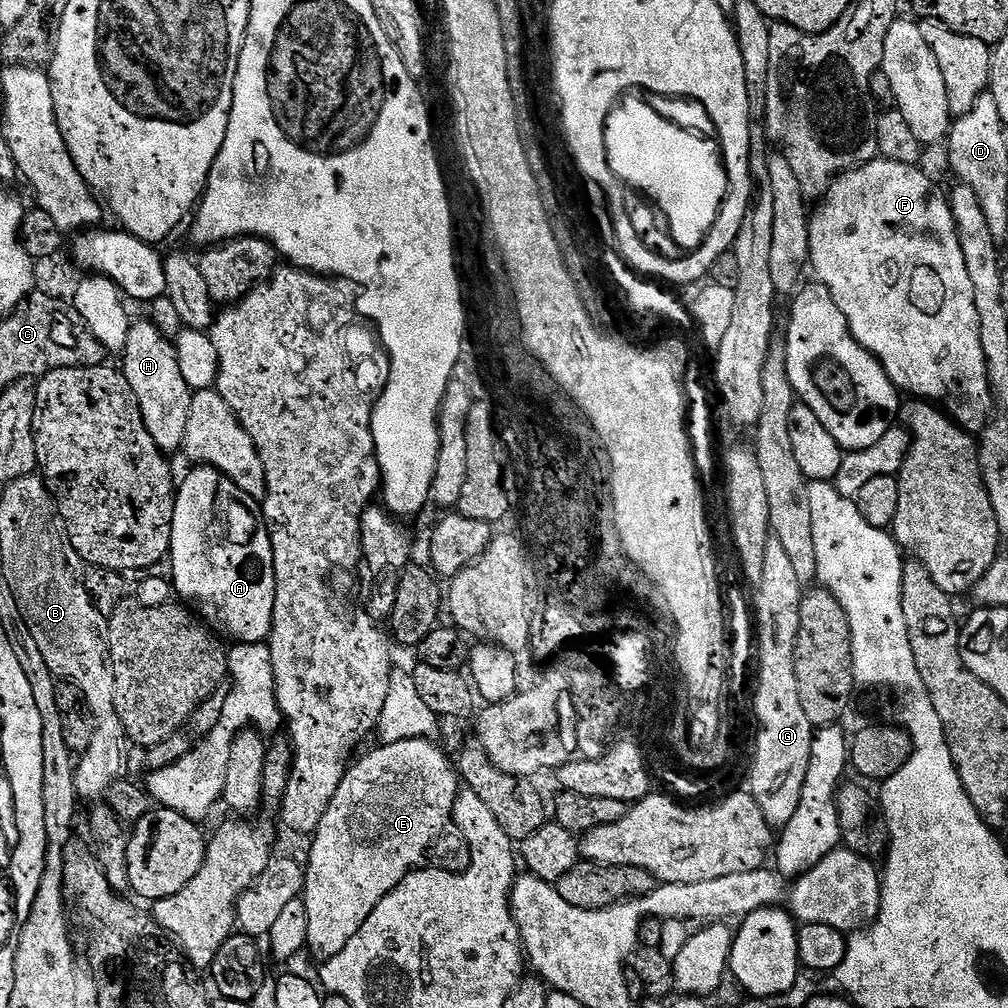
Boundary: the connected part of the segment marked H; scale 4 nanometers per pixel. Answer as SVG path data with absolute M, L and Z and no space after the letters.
M144 318L129 327L122 359L124 377L138 398L138 406L142 410L146 430L150 430L150 438L154 438L161 452L179 453L184 447L194 392L188 387L186 378L182 378L182 366L178 366L175 343L164 337L151 319Z

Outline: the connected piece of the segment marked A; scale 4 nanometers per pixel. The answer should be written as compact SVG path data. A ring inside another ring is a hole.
M207 466L191 470L176 490L171 586L181 601L192 600L199 619L221 637L229 636L229 641L238 644L265 643L272 634L276 593L268 527L258 515L257 505L255 508L229 476Z

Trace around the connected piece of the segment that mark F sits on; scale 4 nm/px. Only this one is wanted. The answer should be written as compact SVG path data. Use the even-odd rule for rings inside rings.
M877 158L869 164L861 164L850 172L843 172L828 185L827 192L823 193L820 205L816 213L811 213L809 226L809 254L810 268L816 271L815 279L825 284L838 302L838 310L848 323L848 329L852 337L871 354L875 360L886 370L890 382L901 393L911 394L916 398L923 398L929 402L941 402L947 415L951 416L965 432L969 434L979 433L989 420L992 419L994 401L992 399L992 387L988 381L986 370L986 354L982 354L982 338L978 326L978 306L974 306L974 285L970 283L970 274L966 271L966 258L962 258L962 246L958 242L956 223L952 208L948 205L948 196L940 193L932 185L932 180L923 172L923 167L915 164L903 164L902 162L890 162L883 158Z

